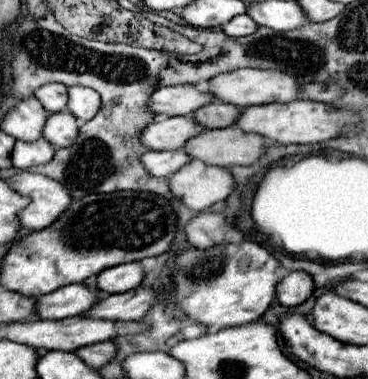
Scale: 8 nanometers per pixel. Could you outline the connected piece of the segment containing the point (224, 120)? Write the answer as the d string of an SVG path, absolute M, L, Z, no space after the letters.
M209 103L193 113L195 121L201 123L207 129L217 129L217 127L231 127L237 123L237 115L241 115L243 107L233 107L231 103Z

